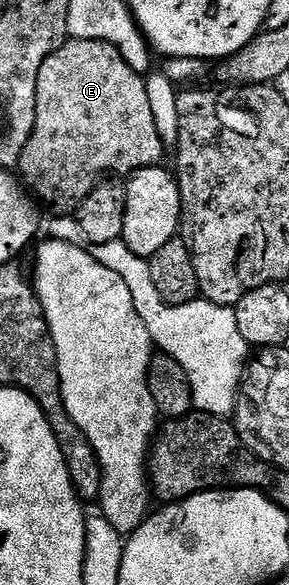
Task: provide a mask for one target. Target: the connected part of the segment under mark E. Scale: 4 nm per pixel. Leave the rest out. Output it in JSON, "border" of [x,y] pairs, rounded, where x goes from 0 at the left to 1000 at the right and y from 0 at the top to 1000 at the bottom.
{"border":[[[270,65],[232,68],[159,97],[131,125],[125,212],[104,234],[87,238],[80,250],[90,251],[62,270],[59,296],[93,326],[156,357],[163,352],[201,366],[266,361],[284,344],[329,330],[336,318],[325,316],[349,297],[436,301],[564,275],[561,236],[543,214],[495,128],[460,121],[384,77]]]}

